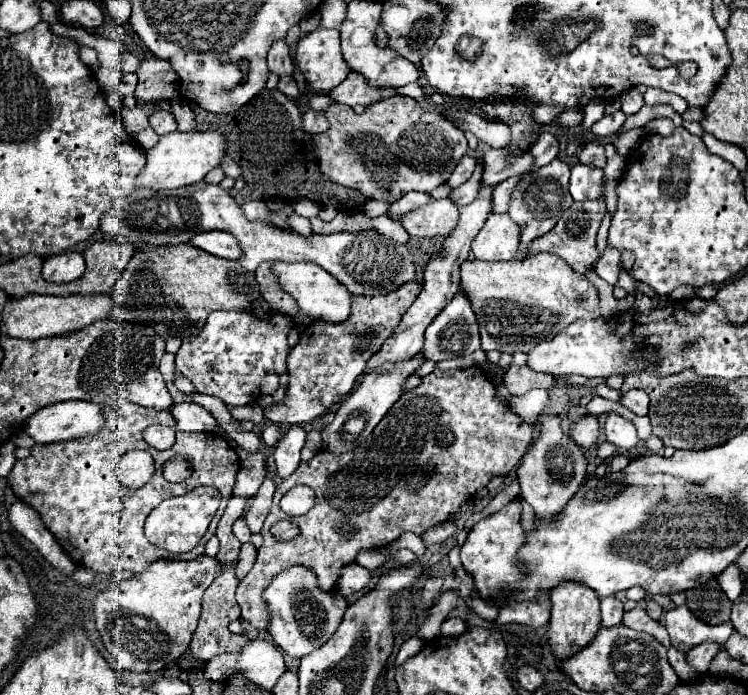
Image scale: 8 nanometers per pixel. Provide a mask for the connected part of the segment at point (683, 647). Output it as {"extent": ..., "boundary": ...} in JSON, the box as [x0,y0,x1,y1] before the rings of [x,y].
{"extent":[664,605,732,653],"boundary":[[[686,605],[668,609],[666,617],[664,617],[664,625],[670,633],[672,647],[676,647],[684,653],[704,641],[718,641],[720,645],[724,645],[724,641],[732,635],[730,621],[726,621],[722,625],[702,623],[690,613],[690,609],[686,609]]]}

